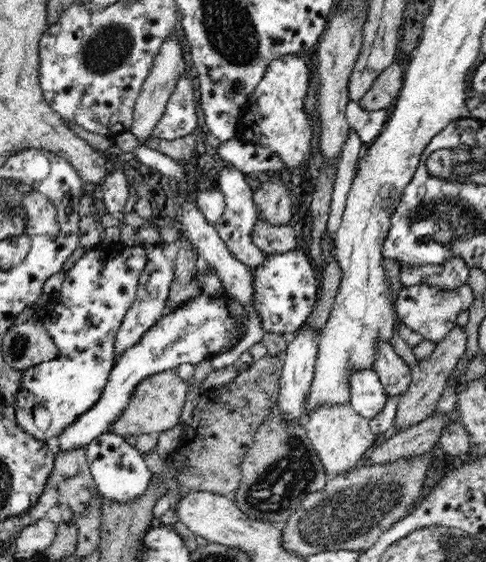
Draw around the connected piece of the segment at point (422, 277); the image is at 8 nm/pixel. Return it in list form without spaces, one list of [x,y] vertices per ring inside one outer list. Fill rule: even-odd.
[[[452,258],[439,266],[404,268],[399,276],[405,287],[428,285],[442,292],[453,292],[467,284],[469,269],[463,258]]]

